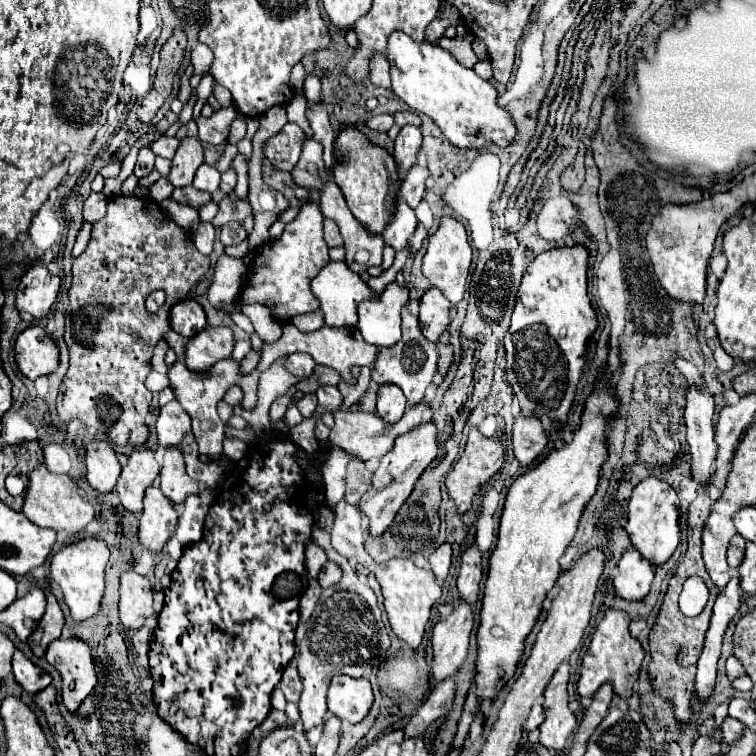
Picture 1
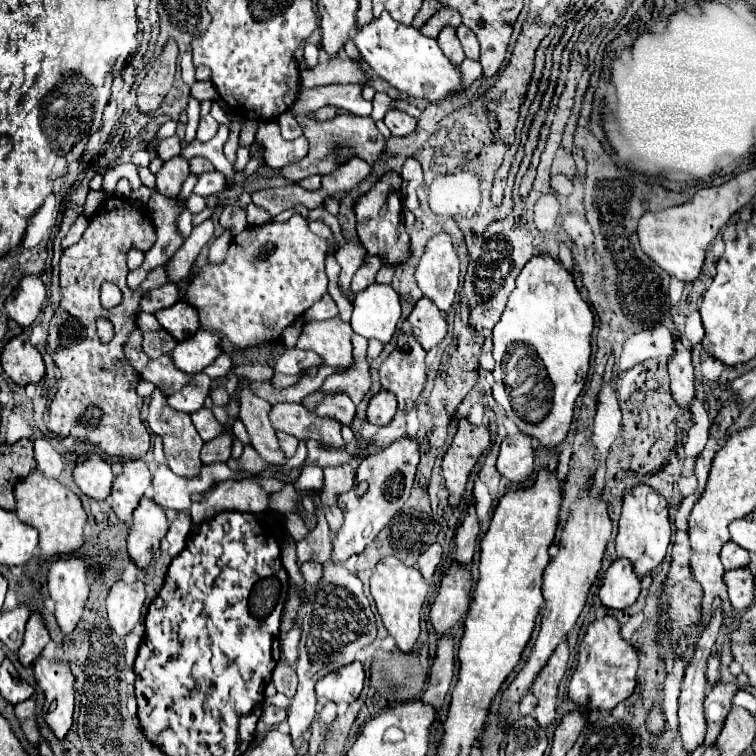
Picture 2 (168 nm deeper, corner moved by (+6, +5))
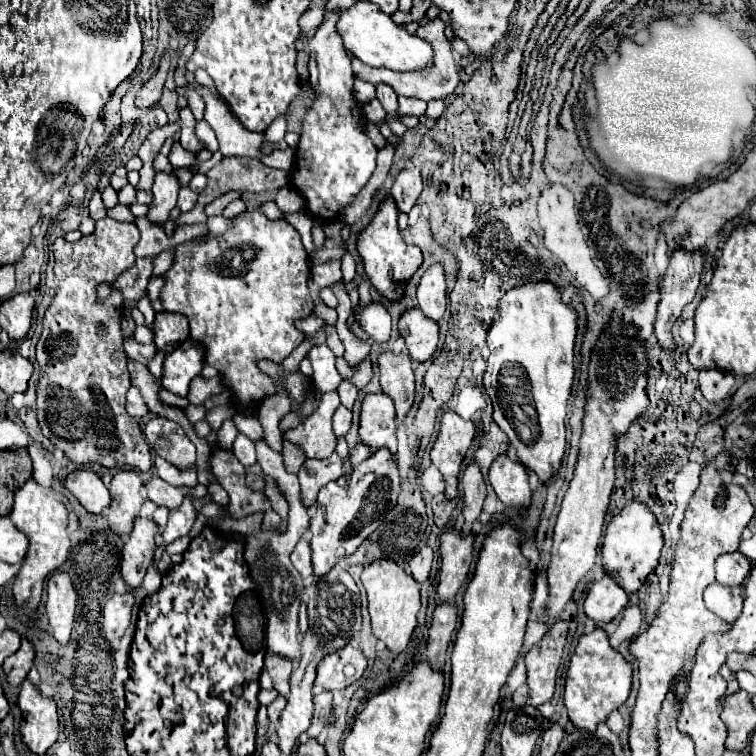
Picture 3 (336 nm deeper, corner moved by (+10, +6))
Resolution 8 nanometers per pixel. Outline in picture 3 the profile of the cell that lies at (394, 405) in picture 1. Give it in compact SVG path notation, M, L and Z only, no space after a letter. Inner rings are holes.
M370 393L362 401L360 413L360 443L374 453L380 447L390 449L396 455L395 406L384 393Z

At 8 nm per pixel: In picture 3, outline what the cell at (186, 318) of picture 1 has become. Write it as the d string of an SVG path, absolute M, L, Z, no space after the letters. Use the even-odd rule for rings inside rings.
M156 313L154 345L162 353L172 353L182 341L188 339L188 319L180 313Z

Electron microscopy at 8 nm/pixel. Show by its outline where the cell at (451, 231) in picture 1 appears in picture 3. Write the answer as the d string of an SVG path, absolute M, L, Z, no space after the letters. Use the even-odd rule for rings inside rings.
M442 265L430 267L418 285L418 307L420 311L432 319L440 321L446 311L446 277Z

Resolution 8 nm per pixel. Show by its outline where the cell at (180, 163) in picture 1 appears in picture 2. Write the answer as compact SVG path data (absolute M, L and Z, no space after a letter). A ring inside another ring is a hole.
M178 154L178 156L174 156L162 164L160 172L156 174L156 190L164 196L174 198L180 194L180 188L182 188L188 174L190 174L188 160Z

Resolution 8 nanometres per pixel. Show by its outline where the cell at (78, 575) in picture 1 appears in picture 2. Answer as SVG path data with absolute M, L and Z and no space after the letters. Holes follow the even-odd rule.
M62 556L50 564L48 590L56 604L56 620L64 634L70 634L88 600L88 564L78 556Z

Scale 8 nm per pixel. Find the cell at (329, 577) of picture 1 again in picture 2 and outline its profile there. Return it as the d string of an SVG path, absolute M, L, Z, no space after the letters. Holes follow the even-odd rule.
M306 562L306 564L302 564L302 576L304 576L306 584L310 584L310 586L314 586L314 584L320 582L322 572L324 572L324 568L318 562Z

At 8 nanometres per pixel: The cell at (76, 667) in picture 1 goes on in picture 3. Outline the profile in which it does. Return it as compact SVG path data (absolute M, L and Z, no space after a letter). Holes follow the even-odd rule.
M24 681L20 685L18 707L22 711L22 723L20 723L22 743L32 753L44 755L46 749L56 743L60 733L56 701L36 691L30 681Z

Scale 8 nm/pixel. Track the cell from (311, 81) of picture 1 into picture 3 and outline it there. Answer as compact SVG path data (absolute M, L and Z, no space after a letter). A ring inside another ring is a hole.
M320 5L320 7L308 9L308 13L304 13L304 15L302 15L302 19L300 19L300 27L302 27L304 35L308 35L308 33L310 33L310 29L314 29L314 27L318 27L318 25L322 23L324 13L326 13L326 11L324 11L324 5Z

